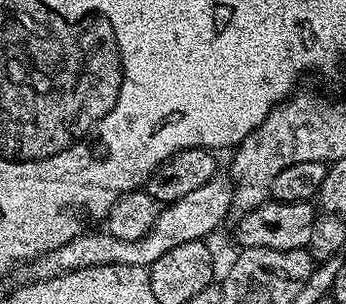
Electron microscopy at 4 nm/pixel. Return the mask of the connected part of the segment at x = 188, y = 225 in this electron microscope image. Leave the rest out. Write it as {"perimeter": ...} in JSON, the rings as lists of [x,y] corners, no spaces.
{"perimeter":[[[214,178],[197,190],[190,191],[185,198],[172,204],[160,207],[159,217],[151,232],[145,238],[134,242],[121,242],[121,238],[113,238],[106,230],[84,232],[82,236],[73,238],[65,246],[57,246],[57,250],[49,250],[44,256],[30,261],[31,276],[36,280],[48,280],[73,270],[81,270],[89,266],[109,266],[110,264],[124,264],[125,266],[141,266],[147,268],[161,254],[173,250],[173,246],[182,246],[185,242],[194,240],[206,241],[207,235],[226,218],[227,212],[232,211],[231,193],[233,184],[230,179]]]}

